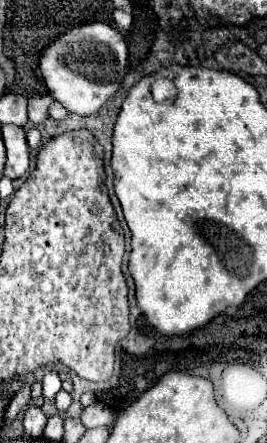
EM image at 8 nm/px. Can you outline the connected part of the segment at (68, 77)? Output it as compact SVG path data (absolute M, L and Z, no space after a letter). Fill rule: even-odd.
M89 23L65 31L39 55L39 69L49 95L69 113L91 115L119 89L127 69L127 43L107 23ZM93 51L93 57L91 57ZM99 73L99 77L97 77Z

